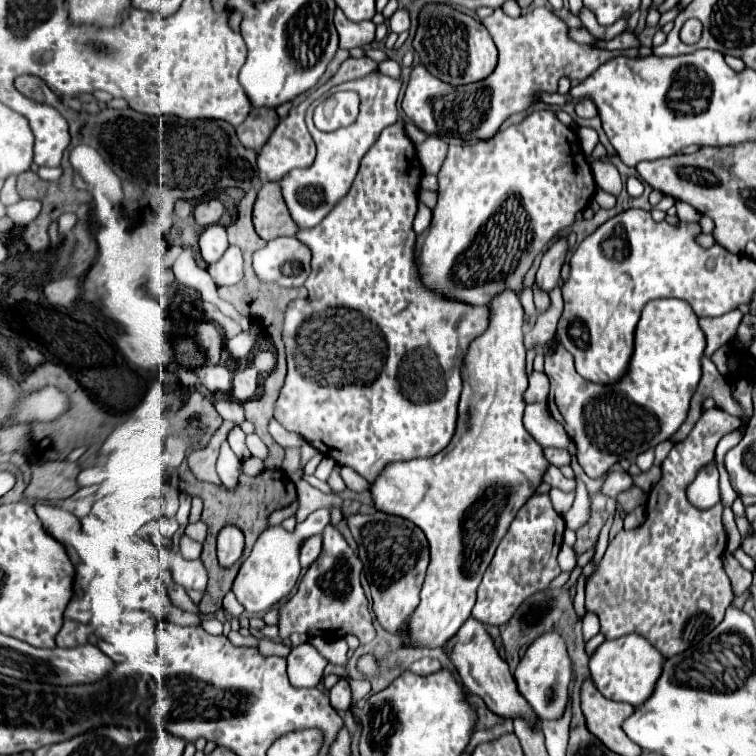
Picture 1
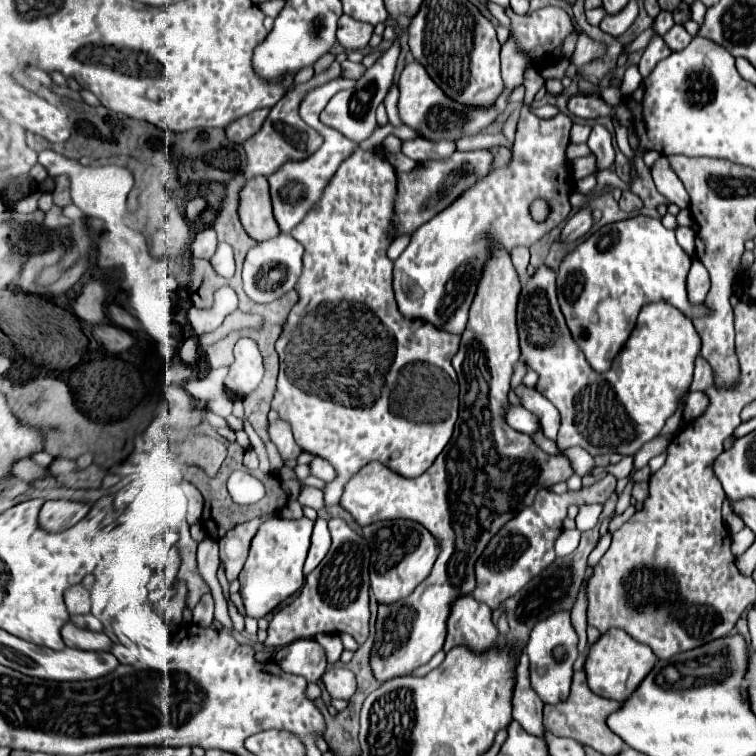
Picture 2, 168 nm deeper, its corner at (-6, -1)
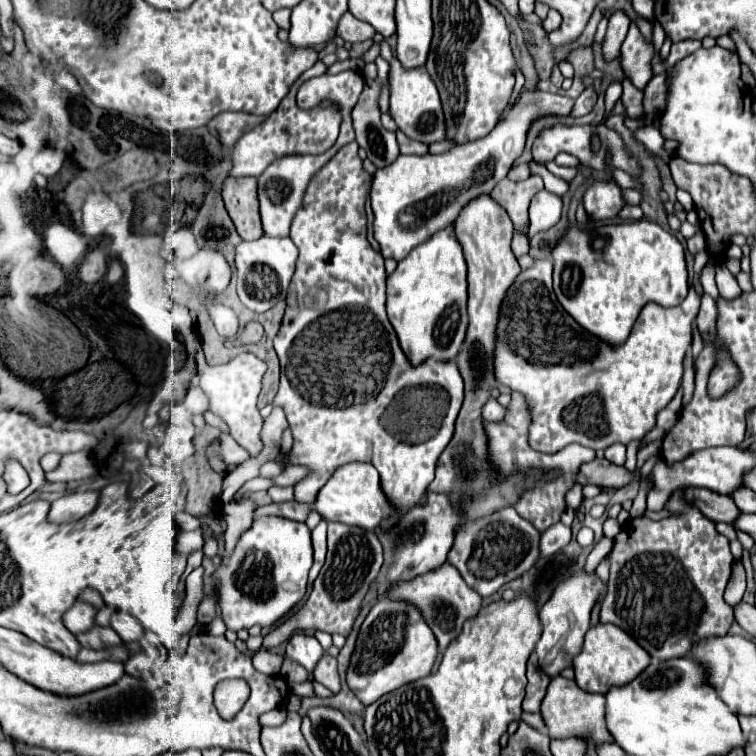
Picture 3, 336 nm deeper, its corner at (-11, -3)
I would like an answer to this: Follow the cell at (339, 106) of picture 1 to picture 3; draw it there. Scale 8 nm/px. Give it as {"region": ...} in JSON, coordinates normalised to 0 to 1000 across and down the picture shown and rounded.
{"region":[[[485,104],[483,118],[480,118],[475,136],[470,139],[464,155],[467,155],[467,168],[470,168],[475,194],[480,194],[485,200],[485,210],[499,224],[507,224],[528,208],[528,192],[522,184],[522,176],[507,171],[507,165],[504,165],[499,126],[501,126],[501,112],[496,107]]]}

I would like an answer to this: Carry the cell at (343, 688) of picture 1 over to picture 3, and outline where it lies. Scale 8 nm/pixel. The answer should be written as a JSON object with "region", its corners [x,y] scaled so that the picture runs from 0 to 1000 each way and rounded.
{"region":[[[430,866],[427,872],[422,872],[422,880],[417,880],[417,885],[414,885],[414,898],[422,901],[422,903],[427,903],[435,914],[446,917],[448,909],[451,909],[451,901],[448,901],[443,869]]]}

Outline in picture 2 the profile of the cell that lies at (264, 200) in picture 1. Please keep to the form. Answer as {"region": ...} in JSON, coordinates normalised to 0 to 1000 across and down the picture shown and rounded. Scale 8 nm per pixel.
{"region":[[[339,234],[325,242],[317,258],[317,290],[328,311],[339,319],[349,319],[370,311],[368,292],[362,290],[357,269],[357,245],[352,234]]]}

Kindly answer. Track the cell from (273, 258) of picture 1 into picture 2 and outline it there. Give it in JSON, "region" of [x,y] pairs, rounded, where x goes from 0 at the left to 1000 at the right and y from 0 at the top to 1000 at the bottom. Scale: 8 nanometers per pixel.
{"region":[[[376,308],[333,327],[325,337],[320,356],[325,390],[339,401],[357,401],[373,393],[376,388],[381,388],[384,382],[389,382],[399,364],[399,337],[402,337],[402,327],[386,311],[376,311]]]}

